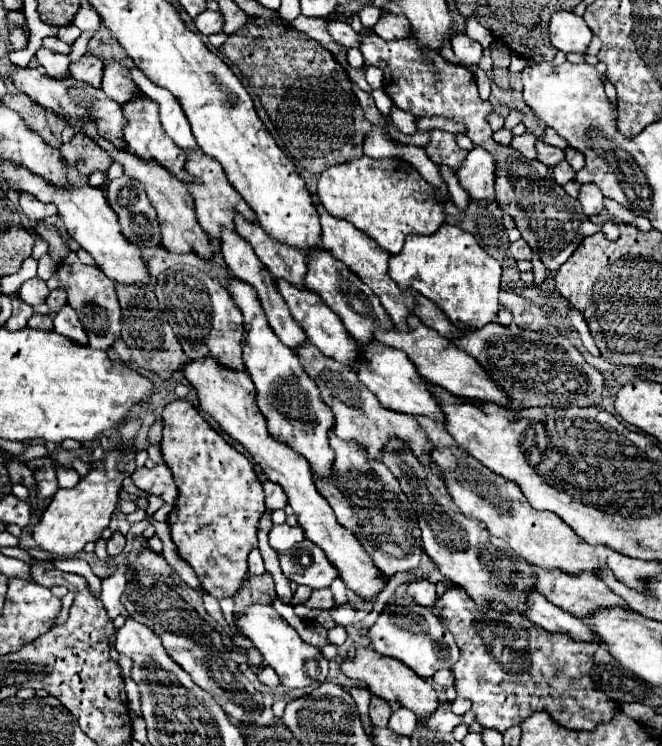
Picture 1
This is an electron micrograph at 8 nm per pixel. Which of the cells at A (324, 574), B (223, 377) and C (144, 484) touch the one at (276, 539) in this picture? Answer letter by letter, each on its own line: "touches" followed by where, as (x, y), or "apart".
A: touches (291, 546)
B: touches (302, 530)
C: apart

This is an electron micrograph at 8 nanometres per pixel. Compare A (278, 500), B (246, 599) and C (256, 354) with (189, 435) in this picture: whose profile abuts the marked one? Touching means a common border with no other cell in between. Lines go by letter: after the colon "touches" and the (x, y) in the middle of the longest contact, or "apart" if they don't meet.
A: touches (264, 496)
B: touches (238, 589)
C: apart

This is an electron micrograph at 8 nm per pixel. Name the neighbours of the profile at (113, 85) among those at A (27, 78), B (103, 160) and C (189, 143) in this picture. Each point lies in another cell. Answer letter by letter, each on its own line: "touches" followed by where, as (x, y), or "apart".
A: touches (110, 97)
B: apart
C: touches (136, 83)

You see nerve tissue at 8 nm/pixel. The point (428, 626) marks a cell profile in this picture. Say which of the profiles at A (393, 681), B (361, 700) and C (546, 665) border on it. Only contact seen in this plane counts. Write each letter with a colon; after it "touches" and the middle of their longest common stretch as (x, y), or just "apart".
A: touches (400, 662)
B: apart
C: touches (452, 636)

